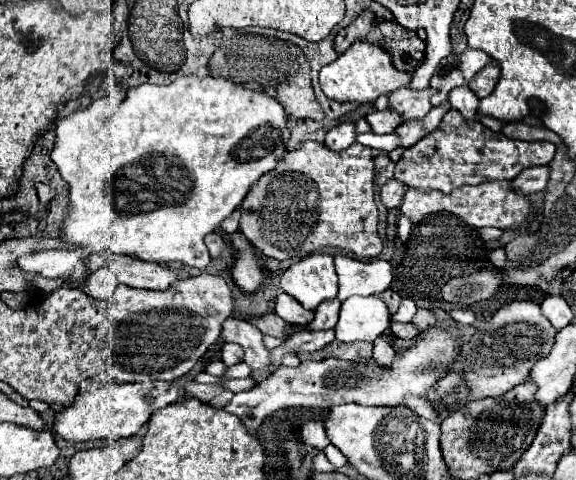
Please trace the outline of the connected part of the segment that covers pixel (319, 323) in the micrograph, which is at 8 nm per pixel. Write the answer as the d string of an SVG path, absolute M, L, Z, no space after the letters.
M339 297L329 299L329 301L323 301L315 309L315 319L305 329L311 329L311 331L317 331L317 329L333 329L335 323L337 323L339 307L341 307L341 299Z

